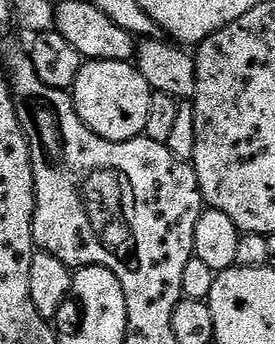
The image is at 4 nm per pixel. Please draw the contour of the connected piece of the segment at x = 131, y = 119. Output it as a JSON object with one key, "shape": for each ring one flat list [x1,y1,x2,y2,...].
{"shape":[[84,60,75,80,73,96,79,118,97,135,101,135,101,139,131,141,145,134,152,92,150,83,140,75,131,61]]}

